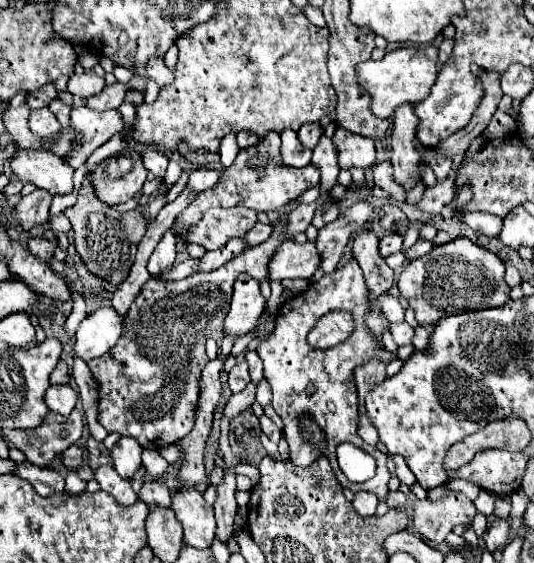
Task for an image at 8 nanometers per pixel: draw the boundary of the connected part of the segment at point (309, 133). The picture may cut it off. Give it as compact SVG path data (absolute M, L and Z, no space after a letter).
M309 122L305 126L301 126L299 130L299 140L303 142L303 146L307 148L315 148L315 144L319 142L323 130L321 130L321 124L319 122Z

